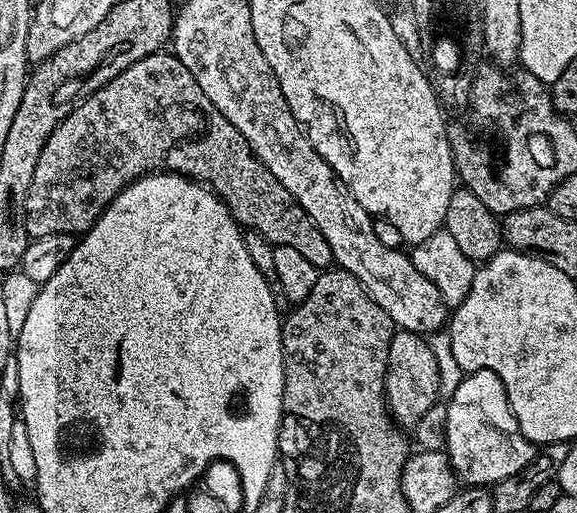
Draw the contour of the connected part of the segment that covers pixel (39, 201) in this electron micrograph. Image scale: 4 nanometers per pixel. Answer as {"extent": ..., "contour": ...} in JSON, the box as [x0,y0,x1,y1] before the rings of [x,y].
{"extent":[25,52,335,268],"contour":[[[159,52],[124,68],[124,72],[111,82],[105,82],[96,94],[90,94],[86,101],[74,107],[52,136],[48,136],[26,197],[25,233],[31,239],[53,234],[81,236],[92,229],[95,220],[125,186],[155,172],[182,174],[205,184],[225,202],[239,226],[264,236],[274,247],[296,248],[296,252],[301,252],[319,268],[329,267],[335,261],[328,240],[321,235],[308,212],[257,158],[248,140],[208,100],[196,84],[196,77],[173,52]]]}

